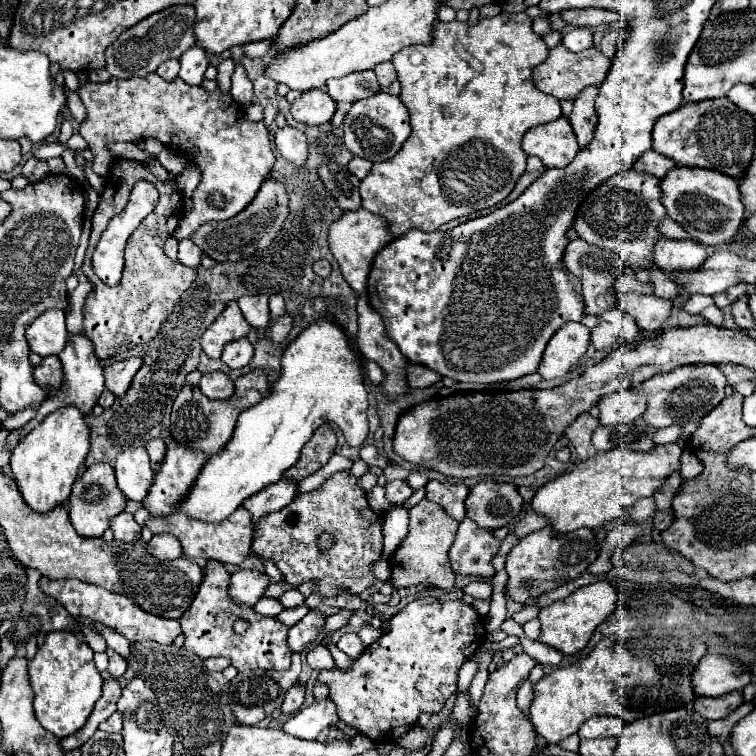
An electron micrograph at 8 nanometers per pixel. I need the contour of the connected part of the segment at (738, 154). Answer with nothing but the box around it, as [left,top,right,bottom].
[653,98,755,178]

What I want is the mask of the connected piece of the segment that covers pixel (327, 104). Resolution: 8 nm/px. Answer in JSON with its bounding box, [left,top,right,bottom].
[291,90,335,124]

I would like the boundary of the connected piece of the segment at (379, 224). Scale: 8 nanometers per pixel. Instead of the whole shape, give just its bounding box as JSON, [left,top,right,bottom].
[329,208,393,296]

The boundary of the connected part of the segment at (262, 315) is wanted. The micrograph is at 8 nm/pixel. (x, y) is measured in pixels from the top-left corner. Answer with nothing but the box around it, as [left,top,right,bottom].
[239,296,269,330]

